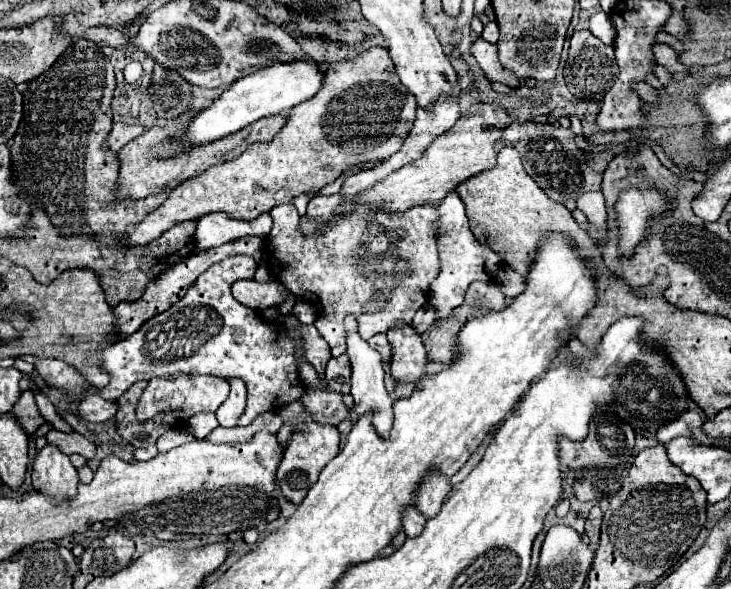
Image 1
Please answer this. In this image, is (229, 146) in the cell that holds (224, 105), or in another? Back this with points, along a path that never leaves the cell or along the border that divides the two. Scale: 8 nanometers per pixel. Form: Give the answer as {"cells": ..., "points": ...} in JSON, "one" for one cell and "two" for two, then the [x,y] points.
{"cells":"two","points":[[202,145],[229,137],[232,133],[237,133],[240,129],[245,129],[248,125],[253,125],[254,123]]}

